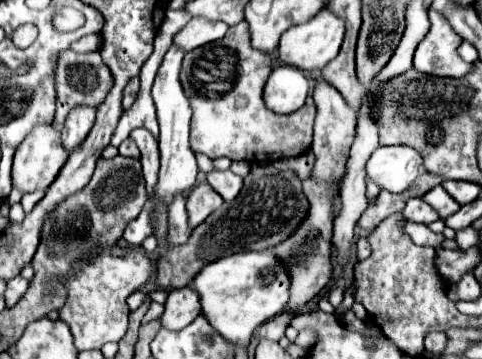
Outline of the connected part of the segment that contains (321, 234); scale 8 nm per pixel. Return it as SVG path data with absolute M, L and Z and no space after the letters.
M327 81L315 83L313 99L317 105L317 119L315 119L315 135L313 135L311 151L315 153L317 161L313 167L313 177L309 181L303 181L305 193L309 193L309 203L311 203L309 223L305 223L305 227L301 227L301 231L297 231L297 235L293 235L293 239L287 239L285 243L273 247L277 257L289 267L289 271L293 271L293 287L291 287L291 299L287 303L287 311L273 317L273 321L263 323L257 331L259 339L279 341L285 335L289 315L303 309L305 303L311 301L331 279L331 259L329 259L331 235L333 235L331 195L333 195L335 185L341 183L341 175L345 173L345 161L349 157L349 147L353 143L357 113L349 111L341 93Z

